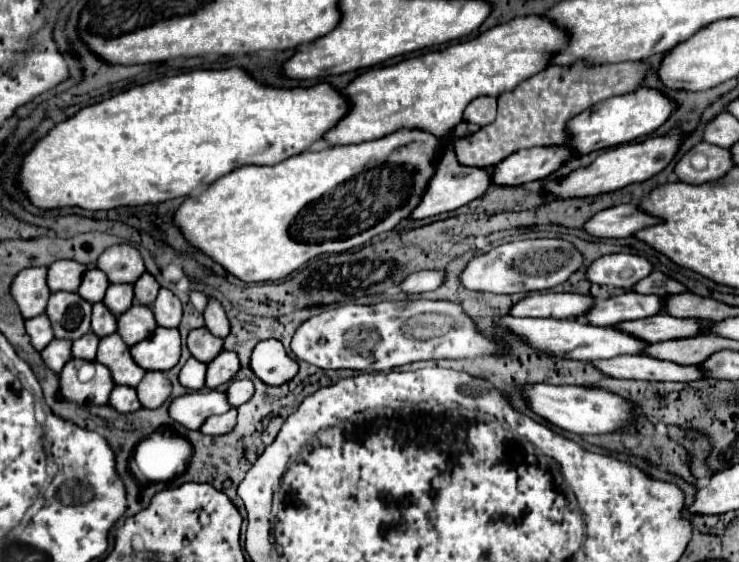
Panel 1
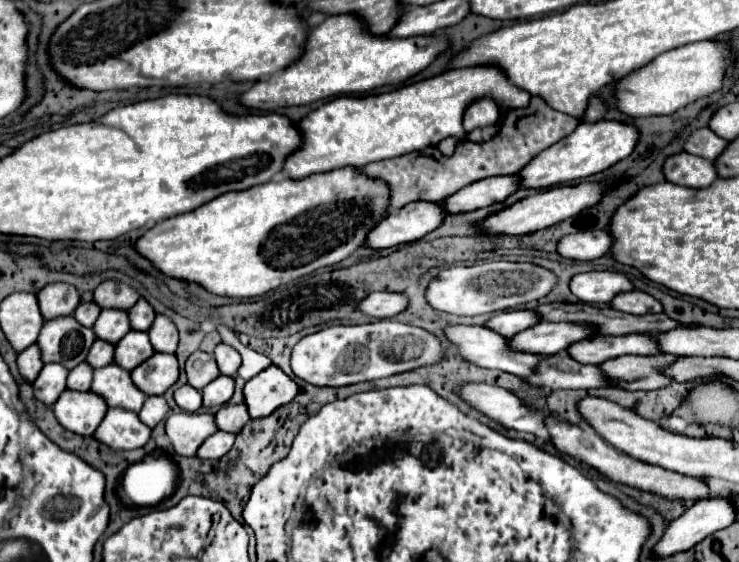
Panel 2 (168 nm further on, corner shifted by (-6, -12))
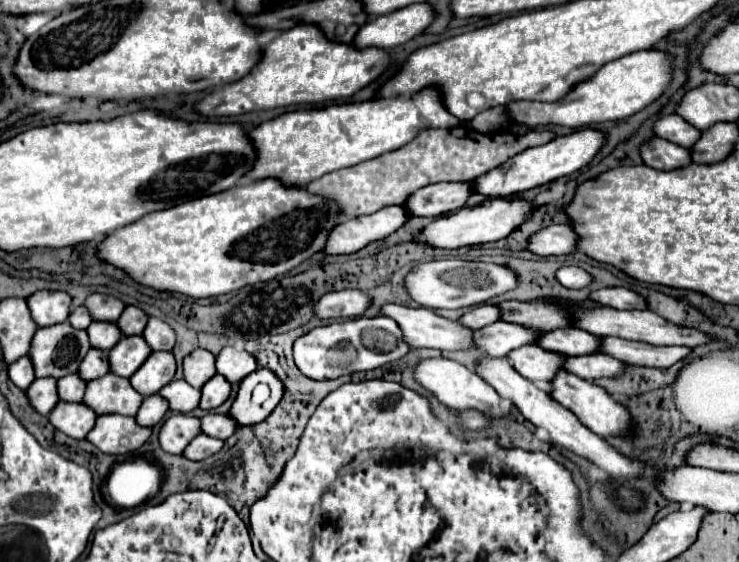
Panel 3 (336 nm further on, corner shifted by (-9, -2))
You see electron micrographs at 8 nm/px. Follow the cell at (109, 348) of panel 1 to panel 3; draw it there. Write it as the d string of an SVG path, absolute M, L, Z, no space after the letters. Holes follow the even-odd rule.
M109 372L103 378L87 382L83 402L91 406L97 414L135 416L143 402L143 396L133 390L127 378L119 378L117 374Z

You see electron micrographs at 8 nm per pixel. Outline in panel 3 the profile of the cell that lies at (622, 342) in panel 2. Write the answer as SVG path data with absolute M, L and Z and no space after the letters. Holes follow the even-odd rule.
M559 328L553 332L543 332L539 346L565 356L585 356L599 352L599 342L603 338L579 328Z

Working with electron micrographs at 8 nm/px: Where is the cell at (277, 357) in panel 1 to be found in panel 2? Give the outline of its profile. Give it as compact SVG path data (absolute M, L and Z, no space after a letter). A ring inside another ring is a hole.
M270 366L244 386L244 404L248 408L250 420L270 416L282 404L288 404L298 392L298 386L280 368Z

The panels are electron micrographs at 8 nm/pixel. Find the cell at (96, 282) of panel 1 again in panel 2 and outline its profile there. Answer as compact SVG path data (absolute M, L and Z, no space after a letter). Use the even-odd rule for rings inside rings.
M90 302L80 304L80 306L74 310L74 318L78 320L78 324L82 324L82 326L86 326L86 328L92 328L92 326L94 326L98 314L100 314L100 308L96 308L96 304L90 304Z

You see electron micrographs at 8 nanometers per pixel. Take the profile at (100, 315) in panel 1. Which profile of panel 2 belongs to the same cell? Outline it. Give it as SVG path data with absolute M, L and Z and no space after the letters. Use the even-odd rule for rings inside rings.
M98 340L92 344L92 348L88 352L88 358L86 358L86 362L94 370L112 364L112 360L114 360L114 348L112 348L112 344L100 344Z

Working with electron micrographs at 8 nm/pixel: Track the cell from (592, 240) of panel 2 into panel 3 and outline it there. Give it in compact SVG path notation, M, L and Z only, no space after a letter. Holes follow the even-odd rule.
M571 224L549 226L529 238L529 250L539 256L571 254L577 250L577 244L579 244L579 236L575 234Z

